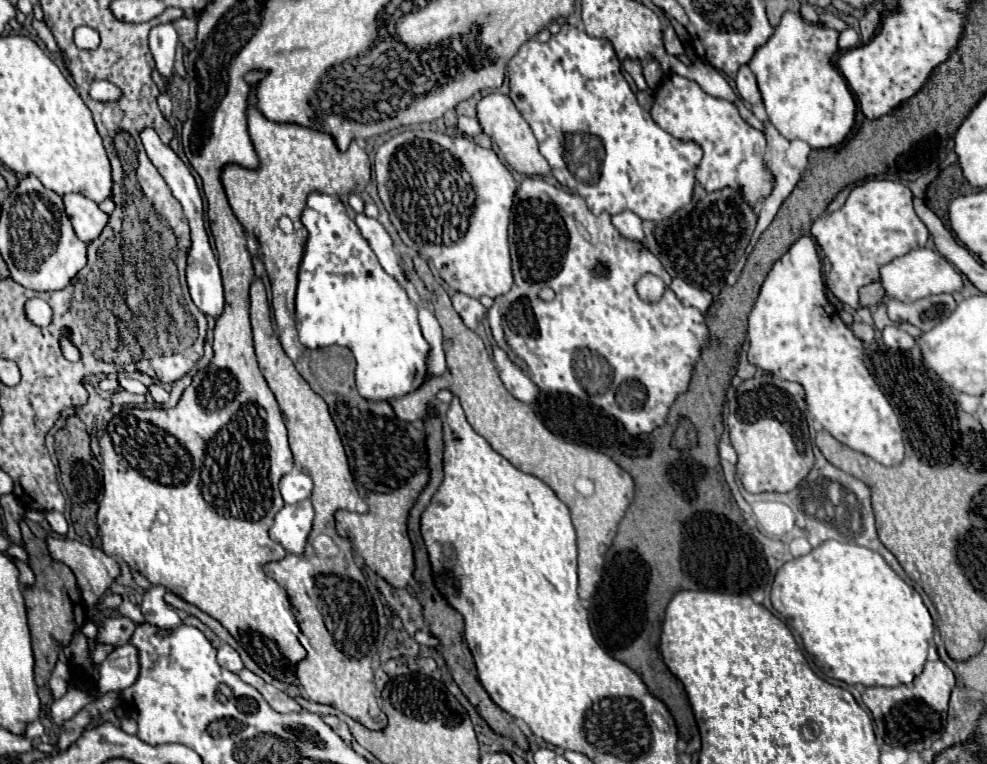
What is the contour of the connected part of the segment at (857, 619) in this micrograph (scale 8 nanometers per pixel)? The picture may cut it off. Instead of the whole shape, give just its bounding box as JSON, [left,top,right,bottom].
[770,540,934,688]

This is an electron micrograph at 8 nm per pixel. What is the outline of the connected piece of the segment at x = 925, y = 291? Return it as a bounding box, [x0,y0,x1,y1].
[882,248,962,302]

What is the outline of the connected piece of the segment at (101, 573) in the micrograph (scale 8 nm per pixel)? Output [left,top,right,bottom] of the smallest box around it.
[46,536,120,606]

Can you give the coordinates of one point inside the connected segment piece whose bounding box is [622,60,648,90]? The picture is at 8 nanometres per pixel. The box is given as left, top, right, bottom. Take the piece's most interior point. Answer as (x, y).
(633, 68)

